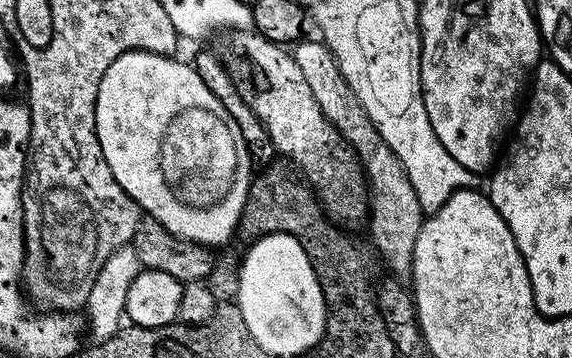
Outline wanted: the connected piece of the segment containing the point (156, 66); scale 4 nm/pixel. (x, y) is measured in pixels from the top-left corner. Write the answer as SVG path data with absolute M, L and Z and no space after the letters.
M130 50L126 54L121 54L116 60L112 60L108 72L104 72L100 80L100 92L96 96L96 136L100 140L104 160L108 168L112 168L112 176L116 176L116 182L124 188L124 192L132 196L132 200L137 203L143 215L164 224L164 228L168 228L168 232L172 232L177 238L187 238L200 246L215 248L214 246L224 245L233 236L234 230L236 234L236 227L242 221L244 204L252 181L252 173L250 174L252 159L244 144L244 136L240 136L240 124L236 124L236 120L228 116L228 108L224 108L224 104L220 104L220 100L216 100L216 96L208 92L204 80L200 80L200 76L189 61L177 62L176 59L177 57L164 54Z

